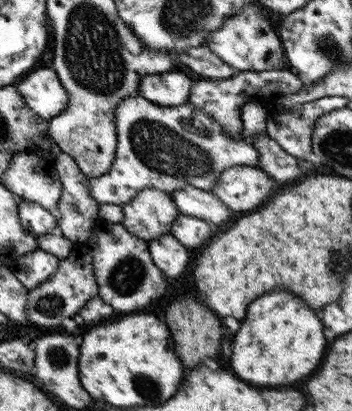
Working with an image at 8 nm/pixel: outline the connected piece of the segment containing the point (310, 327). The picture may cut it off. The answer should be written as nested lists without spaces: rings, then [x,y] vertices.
[[[272,290],[256,302],[248,304],[246,318],[240,322],[240,328],[232,340],[232,350],[228,362],[236,378],[252,386],[274,388],[274,386],[292,386],[294,382],[310,376],[320,364],[326,340],[322,336],[322,324],[300,298],[288,290]]]

